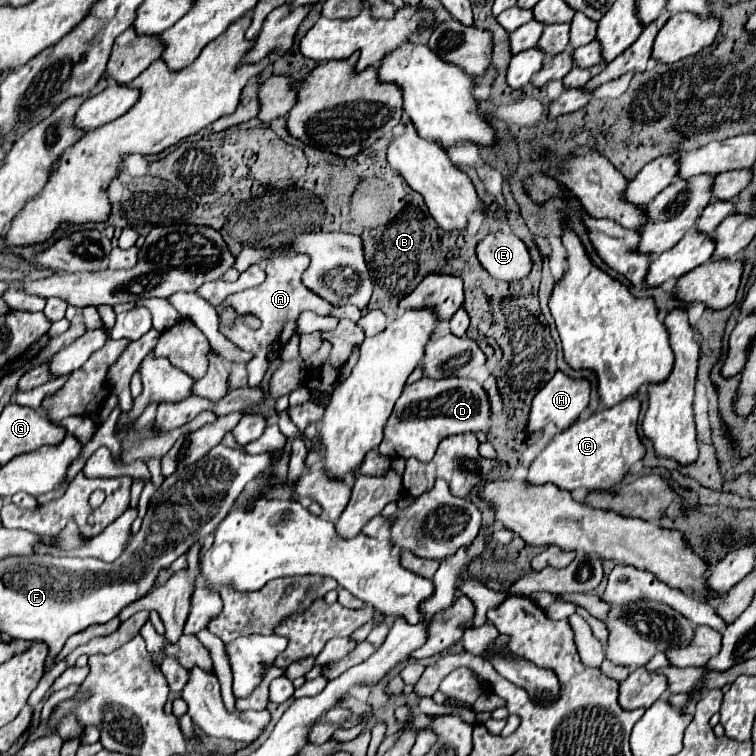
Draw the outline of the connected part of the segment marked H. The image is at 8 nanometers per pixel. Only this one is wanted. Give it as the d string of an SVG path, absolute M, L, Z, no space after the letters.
M556 372L554 378L536 394L530 408L528 432L542 430L546 424L568 428L580 416L590 402L590 380L570 378L564 372Z

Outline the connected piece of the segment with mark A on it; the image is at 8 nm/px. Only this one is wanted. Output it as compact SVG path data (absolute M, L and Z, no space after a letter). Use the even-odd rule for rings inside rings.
M296 254L296 256L272 256L266 260L266 280L260 286L236 292L232 296L228 296L222 306L232 304L238 312L236 324L232 330L226 330L220 326L220 332L226 334L226 338L230 338L236 346L240 346L242 350L248 350L252 354L252 358L246 362L248 368L248 384L256 386L262 382L264 374L266 374L266 356L270 352L278 352L282 350L282 346L294 336L298 334L298 318L302 312L312 310L316 314L330 314L334 310L334 306L324 300L322 296L318 296L316 292L312 292L310 288L306 288L302 284L302 274L308 270L310 266L310 256L308 254ZM244 312L252 312L256 314L262 324L258 330L246 328L244 322L240 322L240 316Z

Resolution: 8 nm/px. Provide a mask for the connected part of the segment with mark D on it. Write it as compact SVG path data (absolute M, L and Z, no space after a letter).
M428 376L404 388L398 398L394 412L388 420L384 440L378 446L378 452L386 458L418 458L430 460L436 452L436 446L446 436L464 434L464 432L488 432L490 428L490 402L488 394L472 378L444 378L432 380Z

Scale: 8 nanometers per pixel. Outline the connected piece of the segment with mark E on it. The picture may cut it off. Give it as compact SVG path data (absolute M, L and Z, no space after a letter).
M512 232L488 234L478 244L480 264L496 278L504 282L522 280L532 272L532 258L528 246Z

